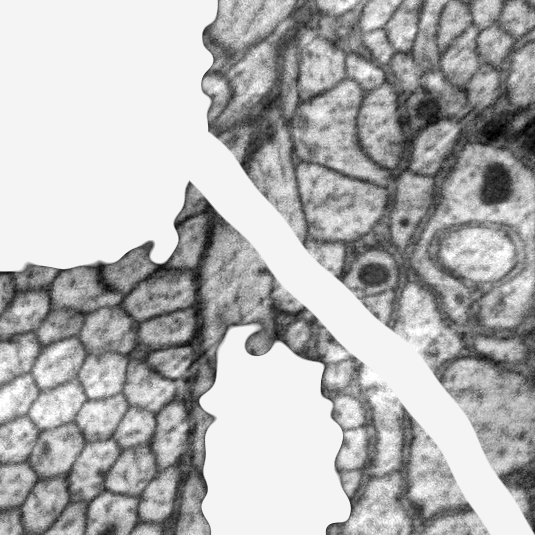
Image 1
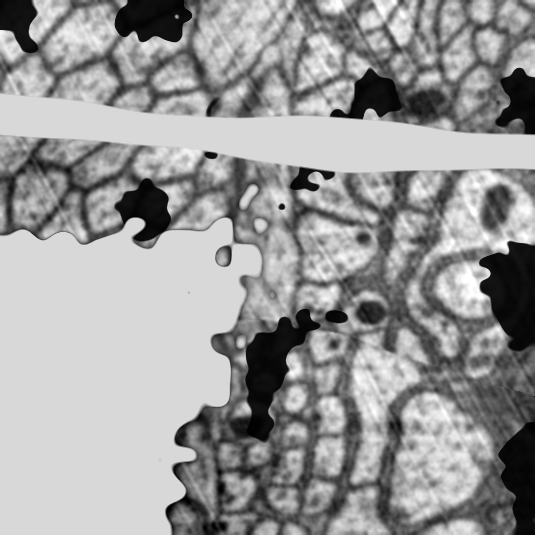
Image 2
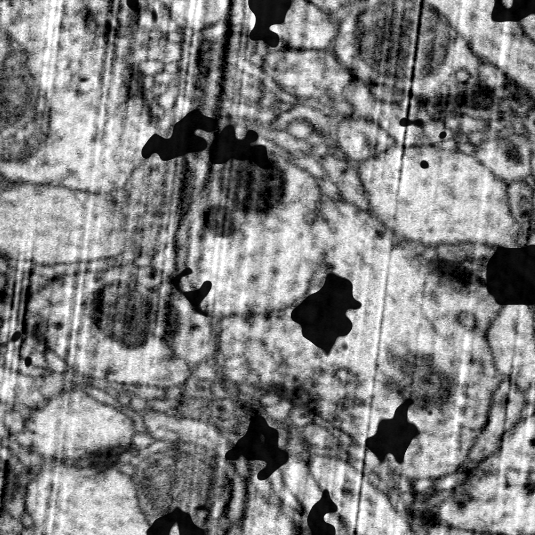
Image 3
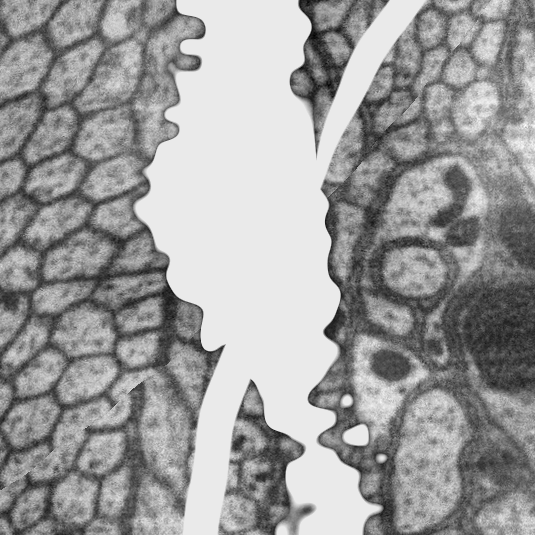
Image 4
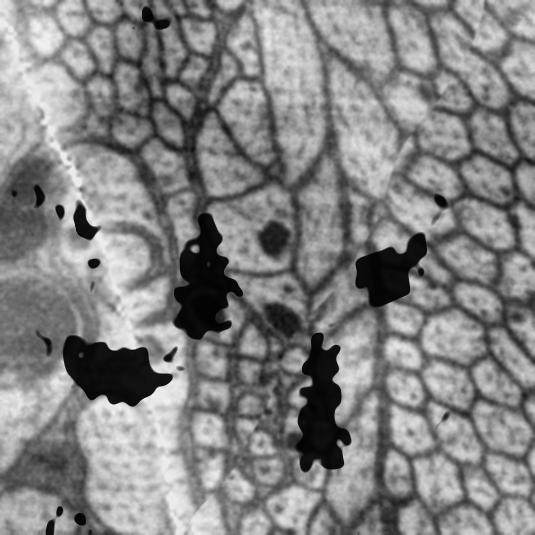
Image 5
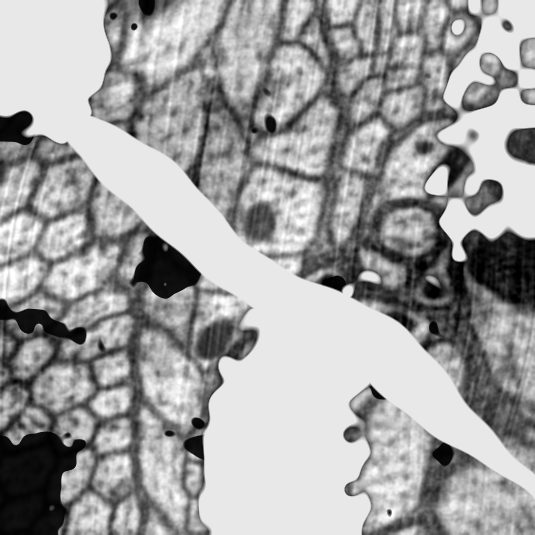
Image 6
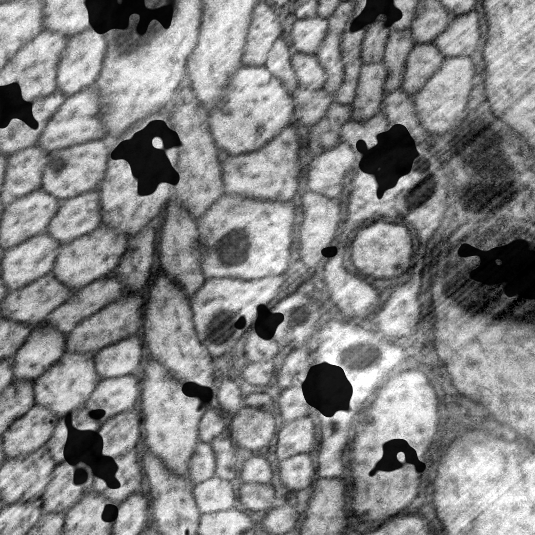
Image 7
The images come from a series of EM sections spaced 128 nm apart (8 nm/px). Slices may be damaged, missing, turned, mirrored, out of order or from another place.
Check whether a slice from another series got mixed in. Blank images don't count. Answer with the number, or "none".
3

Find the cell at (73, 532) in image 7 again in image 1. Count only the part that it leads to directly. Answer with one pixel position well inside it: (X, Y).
(134, 467)

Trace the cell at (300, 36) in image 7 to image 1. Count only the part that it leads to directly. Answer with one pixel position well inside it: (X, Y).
(377, 12)

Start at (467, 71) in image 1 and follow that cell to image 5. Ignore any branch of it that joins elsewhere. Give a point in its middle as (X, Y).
(133, 96)

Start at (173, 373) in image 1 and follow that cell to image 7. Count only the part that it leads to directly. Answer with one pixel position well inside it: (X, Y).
(112, 396)

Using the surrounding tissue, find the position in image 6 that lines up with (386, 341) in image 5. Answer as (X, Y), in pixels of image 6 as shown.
(138, 382)

